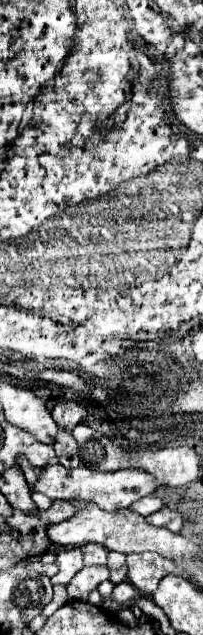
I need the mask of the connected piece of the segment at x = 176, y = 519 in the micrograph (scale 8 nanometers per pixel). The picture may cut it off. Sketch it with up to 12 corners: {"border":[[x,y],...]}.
{"border":[[163,508],[147,522],[153,526],[179,532],[183,516],[175,510]]}

